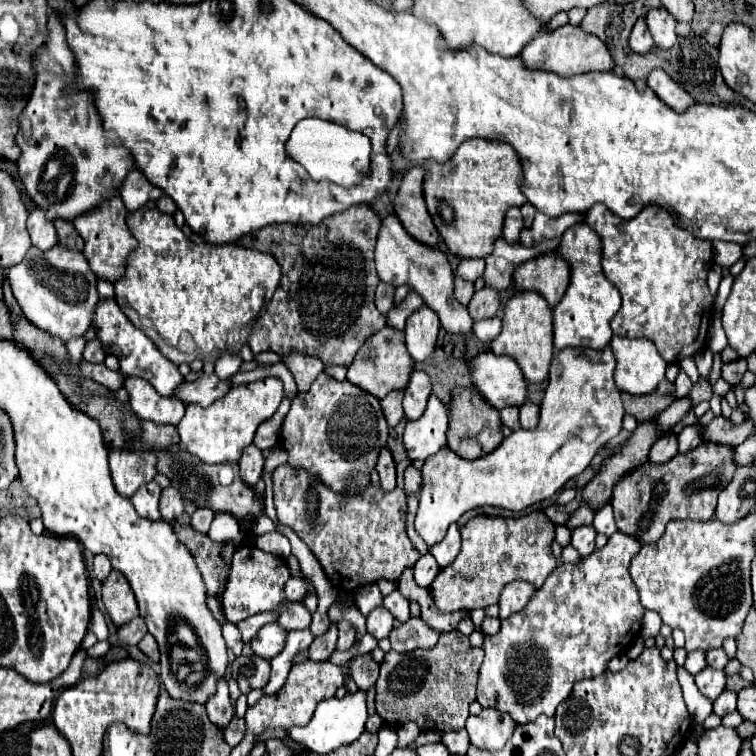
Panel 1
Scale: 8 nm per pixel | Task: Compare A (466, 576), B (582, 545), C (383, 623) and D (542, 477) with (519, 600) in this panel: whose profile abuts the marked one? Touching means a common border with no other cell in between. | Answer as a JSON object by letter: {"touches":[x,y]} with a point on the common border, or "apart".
{"A":{"touches":[514,581]},"B":"apart","C":"apart","D":"apart"}

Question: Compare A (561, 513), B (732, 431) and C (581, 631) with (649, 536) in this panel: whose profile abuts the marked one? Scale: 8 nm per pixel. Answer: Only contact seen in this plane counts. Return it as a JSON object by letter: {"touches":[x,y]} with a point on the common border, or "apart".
{"A":"apart","B":{"touches":[719,443]},"C":{"touches":[631,537]}}

